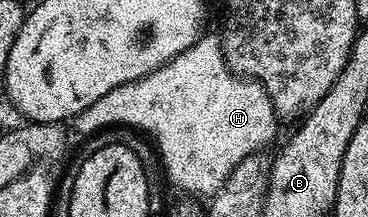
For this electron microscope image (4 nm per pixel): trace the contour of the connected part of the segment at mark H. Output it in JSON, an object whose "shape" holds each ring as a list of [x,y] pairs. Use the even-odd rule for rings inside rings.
{"shape":[[[210,33],[203,34],[184,53],[180,53],[160,69],[148,73],[143,79],[120,85],[112,89],[112,93],[104,93],[100,101],[88,105],[88,109],[73,116],[73,123],[82,137],[89,137],[107,127],[129,127],[149,137],[158,152],[165,178],[169,182],[171,179],[180,190],[188,191],[192,197],[217,195],[245,158],[266,149],[262,147],[273,141],[280,126],[266,90],[254,80],[230,71],[222,53],[221,38]]]}

